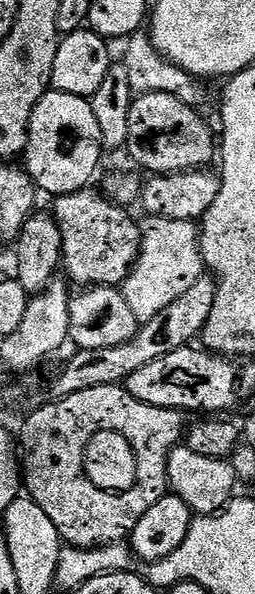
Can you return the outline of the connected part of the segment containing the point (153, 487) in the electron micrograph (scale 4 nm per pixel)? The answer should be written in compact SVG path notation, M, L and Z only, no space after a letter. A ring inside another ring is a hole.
M124 384L105 387L91 387L86 391L75 392L63 400L49 401L37 408L25 421L21 435L19 433L19 451L21 454L22 480L27 495L55 523L62 542L74 549L101 549L104 545L120 545L135 531L135 523L147 515L150 507L155 507L159 499L170 492L169 456L182 444L187 428L187 417L182 410L167 407L151 407L151 403L139 403L135 395L126 391ZM99 431L115 431L127 439L133 448L137 460L137 478L127 491L108 493L89 481L85 467L87 443Z

